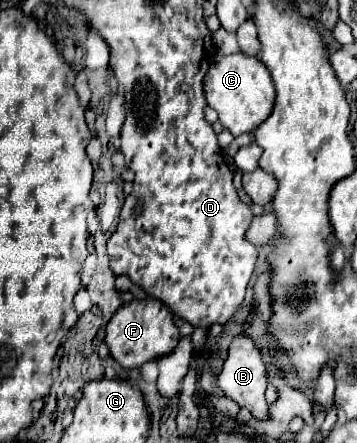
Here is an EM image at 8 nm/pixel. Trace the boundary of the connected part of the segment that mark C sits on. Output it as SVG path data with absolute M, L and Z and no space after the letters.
M243 51L217 59L203 79L203 89L209 107L219 113L221 125L235 137L257 129L269 117L275 103L275 83L269 69L257 57L245 55Z

